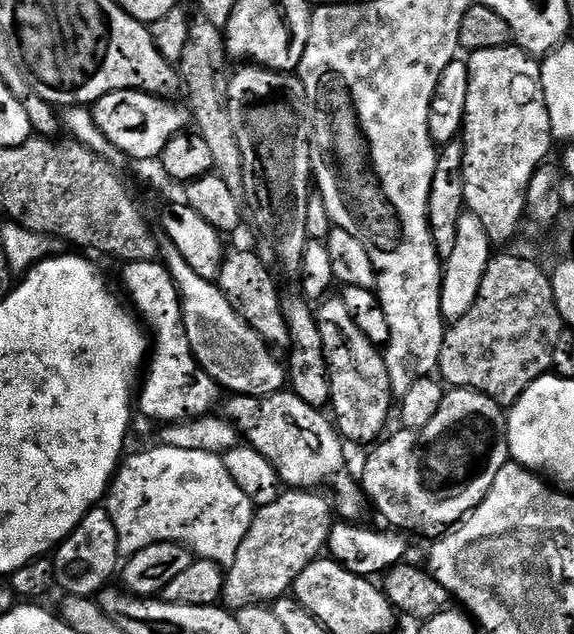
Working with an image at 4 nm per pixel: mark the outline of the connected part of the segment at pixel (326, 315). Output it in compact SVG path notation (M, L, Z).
M340 296L326 297L316 307L315 313L319 336L323 336L325 359L329 365L330 407L335 414L333 420L338 433L351 444L376 443L386 433L389 409L395 406L384 353L371 340L367 340L363 332L359 332L359 324L351 320L351 312L347 312L347 304L343 304Z

